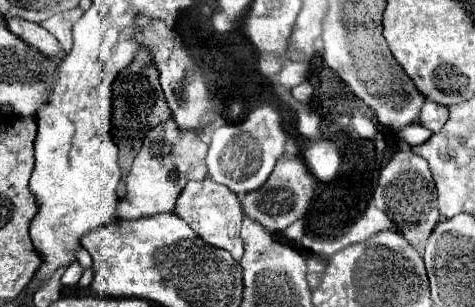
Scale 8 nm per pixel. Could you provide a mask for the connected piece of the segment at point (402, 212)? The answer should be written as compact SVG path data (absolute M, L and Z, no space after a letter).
M403 140L399 142L399 152L393 156L391 164L387 164L379 176L379 184L375 188L375 204L383 210L393 222L395 228L407 238L415 250L423 252L427 238L431 236L435 224L439 222L439 208L437 208L437 192L433 184L433 176L429 172L427 160L411 152Z

